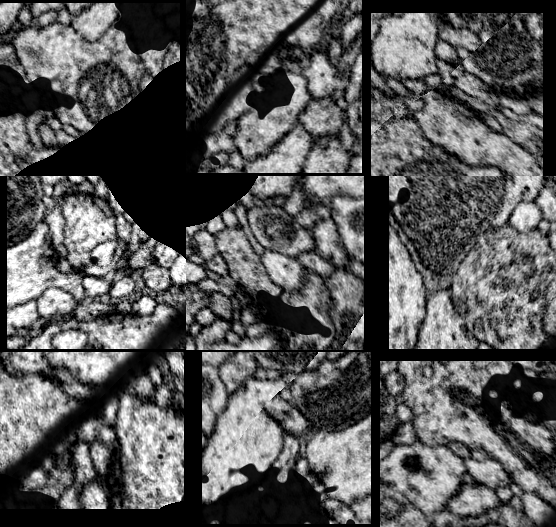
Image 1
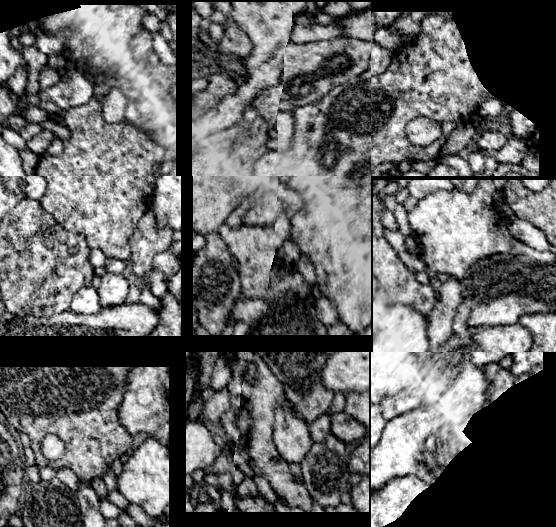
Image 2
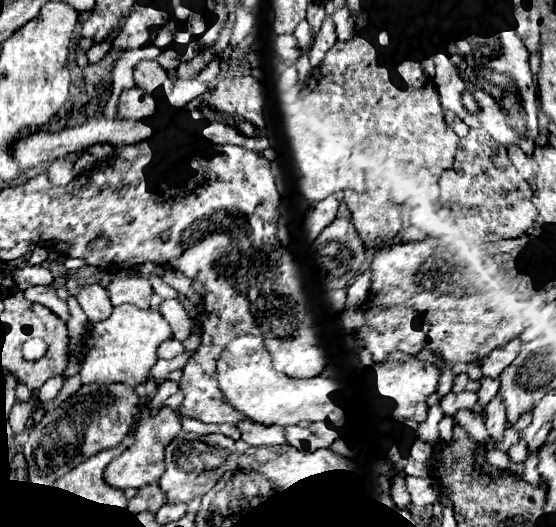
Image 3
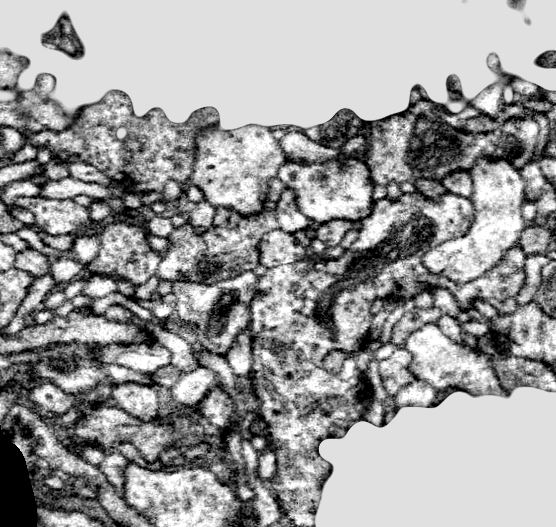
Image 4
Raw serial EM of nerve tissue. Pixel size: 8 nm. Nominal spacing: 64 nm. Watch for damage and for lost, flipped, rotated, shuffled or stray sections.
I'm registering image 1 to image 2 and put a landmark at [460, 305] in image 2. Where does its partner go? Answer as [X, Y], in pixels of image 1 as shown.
[301, 410]

